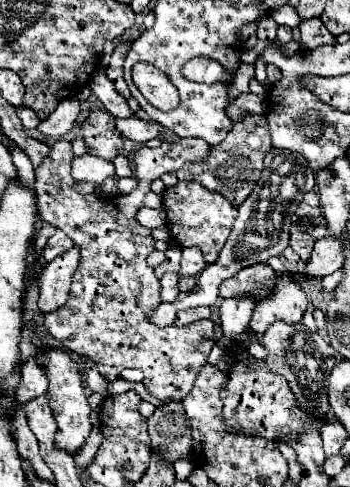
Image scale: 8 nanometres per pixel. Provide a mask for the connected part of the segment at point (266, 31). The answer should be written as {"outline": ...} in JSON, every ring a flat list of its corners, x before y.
{"outline":[[266,16,258,24,258,38,264,42,272,42,276,38,276,30,278,30,278,24,274,22,274,18]]}

